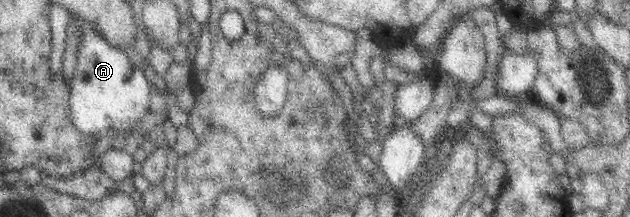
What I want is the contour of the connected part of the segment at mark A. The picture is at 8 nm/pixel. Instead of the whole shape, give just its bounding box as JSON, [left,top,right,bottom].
[70,21,150,138]

